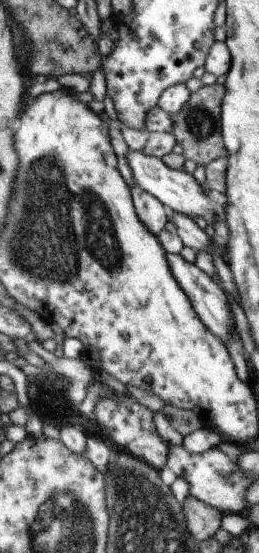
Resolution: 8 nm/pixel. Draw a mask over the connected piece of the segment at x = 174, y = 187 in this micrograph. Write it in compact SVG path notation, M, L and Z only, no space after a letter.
M129 149L126 159L131 167L133 178L141 185L141 189L151 193L151 195L155 195L159 201L162 201L174 212L179 212L192 218L202 217L212 226L217 221L227 221L227 217L225 217L227 215L225 213L226 203L220 205L217 201L213 201L209 193L201 187L201 183L189 171L171 169L171 166L168 166L163 161L163 158L150 156L137 150Z

